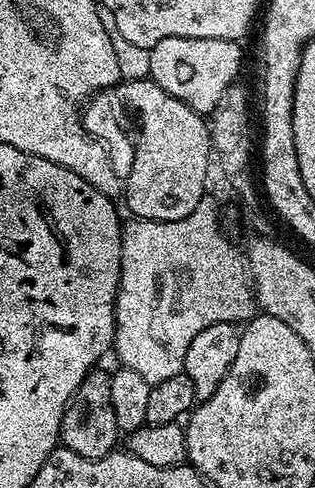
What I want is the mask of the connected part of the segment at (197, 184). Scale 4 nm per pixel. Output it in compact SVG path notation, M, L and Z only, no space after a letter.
M128 80L119 83L117 95L131 113L138 115L138 132L133 137L135 157L132 172L124 180L124 201L130 207L129 215L140 220L176 222L176 218L188 218L192 210L207 195L206 175L212 166L212 156L208 151L208 124L203 113L192 110L180 98L172 98L155 80Z

